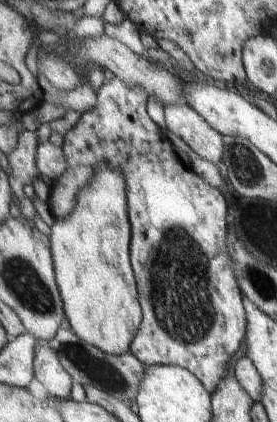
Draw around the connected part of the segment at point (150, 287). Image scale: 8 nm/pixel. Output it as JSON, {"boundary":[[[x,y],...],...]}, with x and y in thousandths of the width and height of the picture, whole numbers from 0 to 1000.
{"boundary":[[[412,180],[401,190],[386,192],[361,218],[354,218],[354,244],[339,261],[303,265],[285,280],[289,289],[238,318],[227,334],[227,355],[238,365],[238,408],[217,417],[195,441],[181,448],[181,462],[173,472],[173,488],[184,498],[195,517],[245,517],[260,507],[260,498],[274,493],[274,464],[296,445],[310,445],[325,436],[325,427],[339,422],[347,412],[347,398],[361,398],[368,389],[390,389],[401,398],[419,403],[440,403],[455,427],[462,427],[462,476],[466,476],[466,512],[473,524],[473,626],[502,675],[502,706],[505,720],[516,730],[516,768],[505,773],[505,784],[491,791],[491,803],[477,810],[473,836],[484,839],[509,858],[531,865],[639,865],[686,882],[700,884],[708,896],[729,905],[729,912],[762,936],[794,919],[801,900],[816,891],[816,872],[823,872],[823,858],[830,848],[866,829],[866,810],[881,806],[888,796],[888,735],[884,735],[884,706],[877,692],[859,678],[859,664],[852,664],[852,645],[838,635],[838,621],[830,621],[830,602],[823,602],[823,578],[816,578],[816,564],[823,564],[823,483],[816,483],[816,469],[809,460],[773,445],[765,436],[751,436],[744,427],[729,427],[682,391],[668,391],[664,382],[650,379],[635,353],[621,344],[621,336],[592,322],[588,303],[578,303],[549,280],[542,280],[542,265],[534,265],[534,227],[513,213],[477,213],[469,204],[458,204],[430,182]]]}

